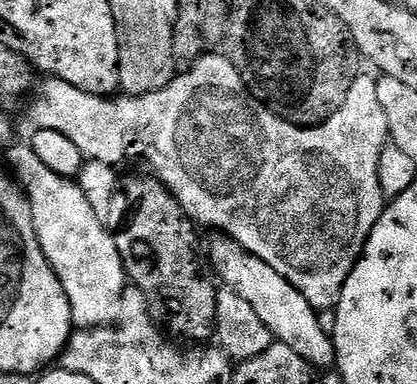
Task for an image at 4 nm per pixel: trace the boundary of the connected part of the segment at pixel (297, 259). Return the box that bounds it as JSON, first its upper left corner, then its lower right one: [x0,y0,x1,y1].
[30,53,390,311]

